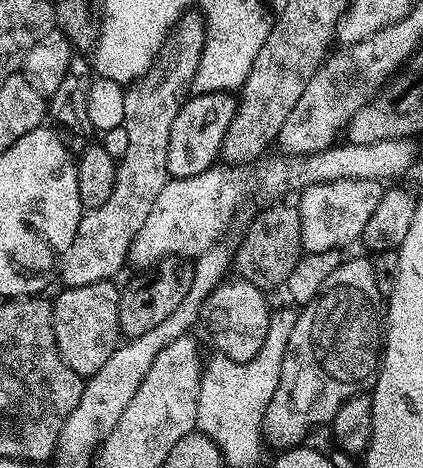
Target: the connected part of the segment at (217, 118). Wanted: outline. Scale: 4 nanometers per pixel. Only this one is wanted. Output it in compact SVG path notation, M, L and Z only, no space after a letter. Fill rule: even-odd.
M192 93L177 112L173 129L169 132L169 160L167 172L171 178L188 178L205 172L220 161L223 153L225 132L233 124L237 98L234 93L196 94Z

